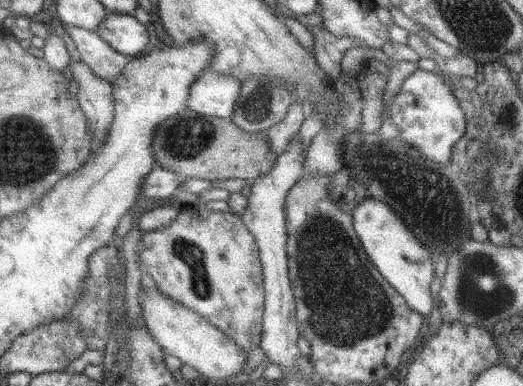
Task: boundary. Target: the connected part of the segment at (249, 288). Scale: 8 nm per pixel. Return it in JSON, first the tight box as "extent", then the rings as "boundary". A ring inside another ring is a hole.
{"extent":[141,209,265,351],"boundary":[[[184,209],[179,217],[167,227],[144,232],[141,261],[156,286],[179,303],[198,311],[203,317],[224,331],[245,351],[262,347],[263,315],[265,315],[265,285],[263,263],[259,257],[259,245],[250,227],[240,215],[233,212]]]}

